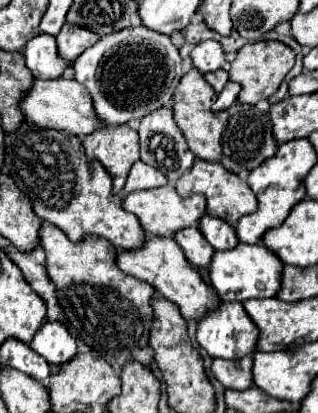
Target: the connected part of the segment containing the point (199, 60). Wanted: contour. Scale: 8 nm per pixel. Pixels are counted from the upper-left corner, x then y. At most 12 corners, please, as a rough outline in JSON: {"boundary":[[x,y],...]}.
{"boundary":[[216,40],[200,42],[192,62],[202,74],[226,64],[224,50]]}

